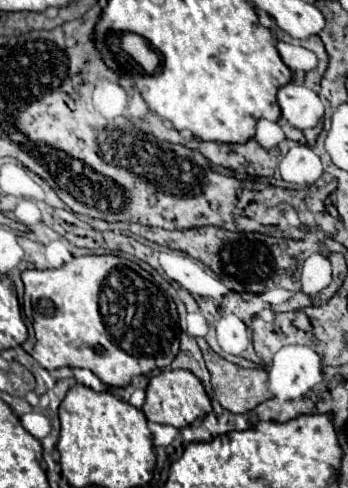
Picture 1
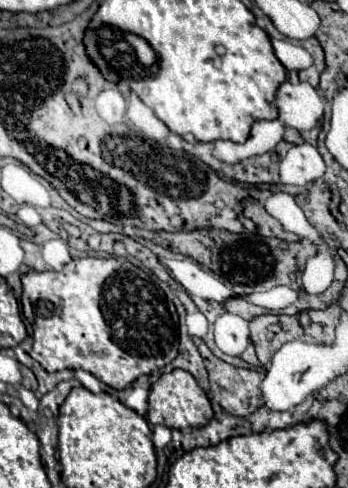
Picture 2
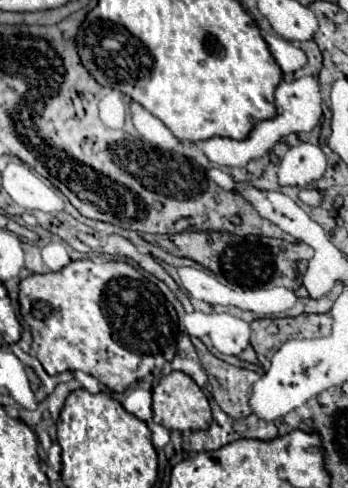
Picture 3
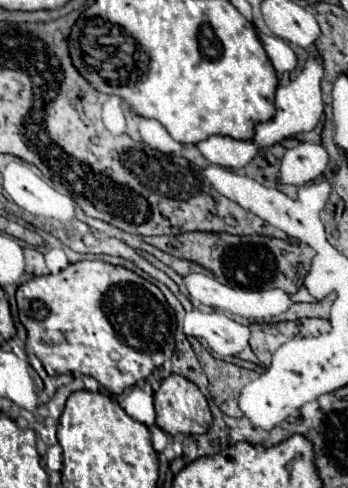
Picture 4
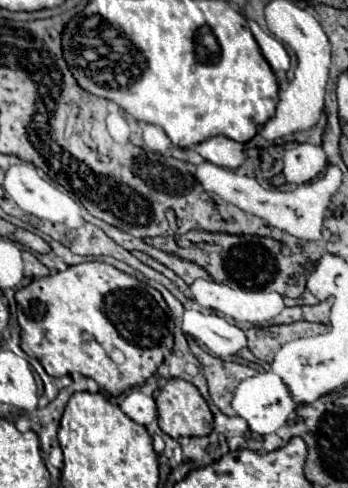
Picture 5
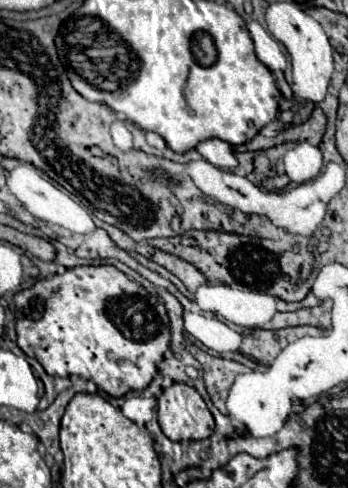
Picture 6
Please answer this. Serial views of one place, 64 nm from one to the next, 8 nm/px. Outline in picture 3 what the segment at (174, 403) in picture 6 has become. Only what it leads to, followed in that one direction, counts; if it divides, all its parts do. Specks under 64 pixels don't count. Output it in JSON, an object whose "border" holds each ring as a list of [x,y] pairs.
{"border":[[[170,372],[168,376],[164,376],[154,388],[152,398],[154,398],[154,404],[152,404],[154,422],[164,426],[170,432],[206,430],[212,424],[212,410],[210,410],[208,398],[204,396],[204,392],[198,388],[198,384],[190,376],[184,376],[184,372]]]}

